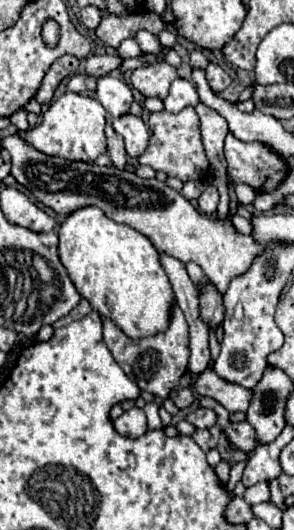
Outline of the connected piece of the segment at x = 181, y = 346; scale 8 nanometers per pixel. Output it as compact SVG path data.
M174 306L172 310L172 320L166 332L148 336L148 338L140 338L140 340L132 340L128 338L112 320L102 318L104 322L104 342L108 346L108 350L112 352L114 360L118 362L118 366L128 374L128 378L132 378L134 382L138 382L138 386L154 396L160 398L168 398L170 392L178 386L178 380L182 378L182 374L188 368L188 324L184 314L180 312L178 306Z

